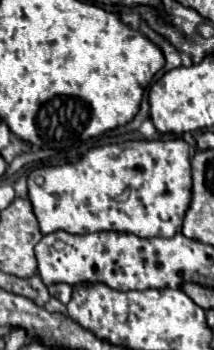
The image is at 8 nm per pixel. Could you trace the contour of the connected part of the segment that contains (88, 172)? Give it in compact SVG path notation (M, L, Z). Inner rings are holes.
M182 138L174 140L130 140L122 144L108 144L92 148L80 162L36 168L28 176L28 190L32 210L38 218L42 234L64 230L68 234L86 234L112 230L120 234L148 236L174 236L182 228L186 206L190 204L190 146ZM36 178L44 182L38 184Z

